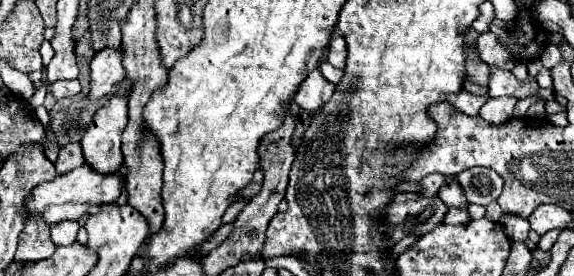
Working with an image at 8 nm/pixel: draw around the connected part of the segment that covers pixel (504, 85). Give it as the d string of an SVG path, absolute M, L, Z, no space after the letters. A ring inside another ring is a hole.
M491 67L491 81L489 81L489 93L491 97L515 97L515 99L525 99L525 97L533 97L539 93L539 83L527 75L527 79L519 81L511 71L497 71L495 67Z

